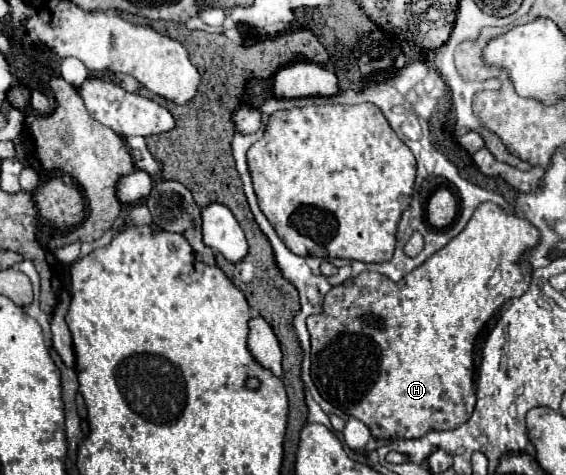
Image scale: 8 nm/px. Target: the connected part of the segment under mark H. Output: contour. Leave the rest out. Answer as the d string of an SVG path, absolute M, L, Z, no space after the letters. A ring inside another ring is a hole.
M481 203L475 209L473 217L469 219L467 227L457 237L453 237L441 251L437 251L433 257L429 257L423 265L419 265L417 269L407 273L399 283L391 281L389 277L385 277L381 273L363 271L353 281L331 287L331 291L327 293L327 297L323 301L323 311L319 315L311 315L307 319L307 327L309 327L309 333L311 333L311 347L313 347L311 377L313 377L319 393L331 405L339 407L349 417L357 417L359 421L363 421L369 427L371 435L377 437L377 439L419 439L419 437L423 437L423 433L429 433L431 429L437 429L437 431L457 429L461 423L465 423L471 417L473 407L475 407L475 391L473 391L473 343L475 343L475 337L499 307L503 307L513 297L521 297L529 289L533 269L531 269L531 265L529 265L529 261L525 259L523 253L527 253L531 247L535 247L539 243L539 237L541 235L537 231L537 227L531 221L519 217L515 209L503 209L499 205ZM497 267L501 267L501 281L497 285L489 285L489 279L493 277ZM367 315L383 319L385 327L381 327L381 329L371 327L367 321L363 321L363 317L367 317Z

